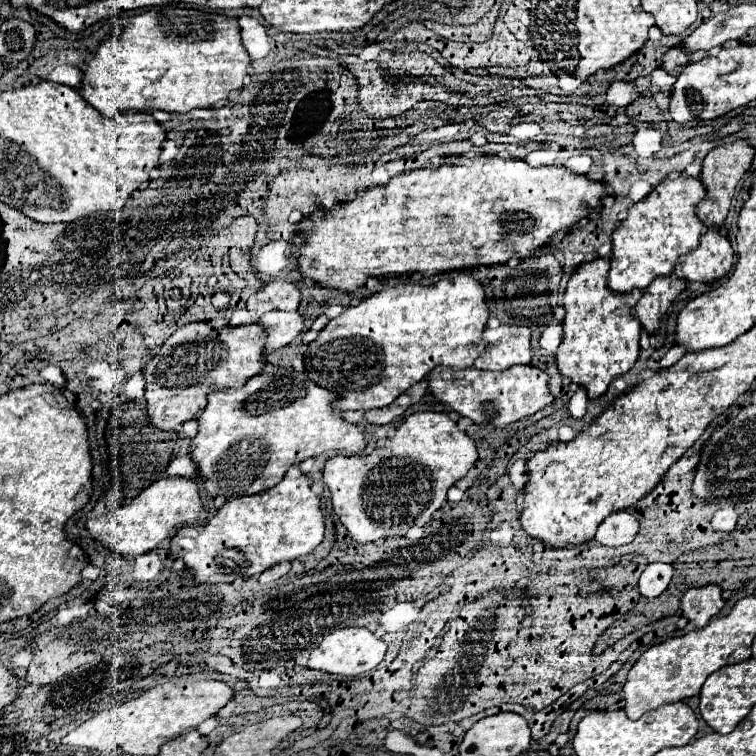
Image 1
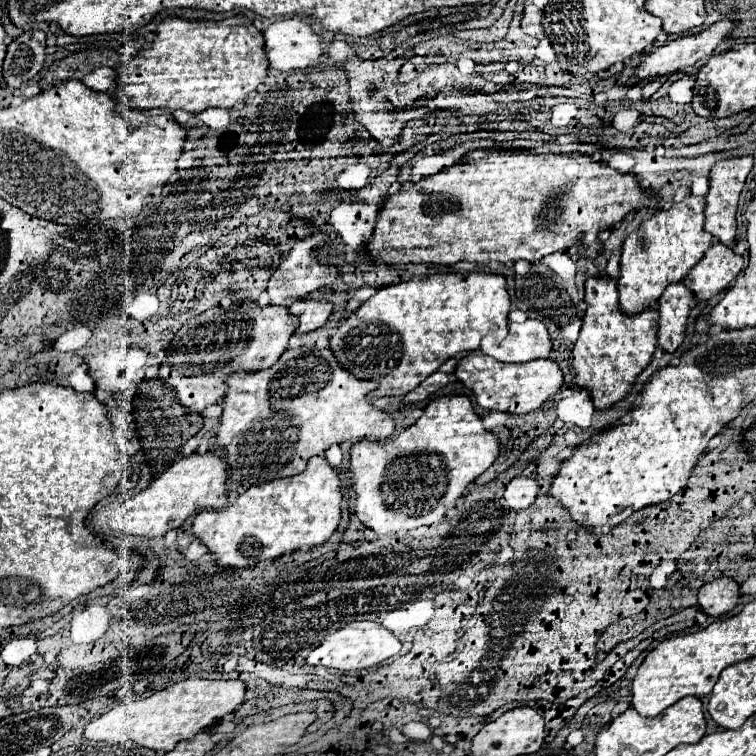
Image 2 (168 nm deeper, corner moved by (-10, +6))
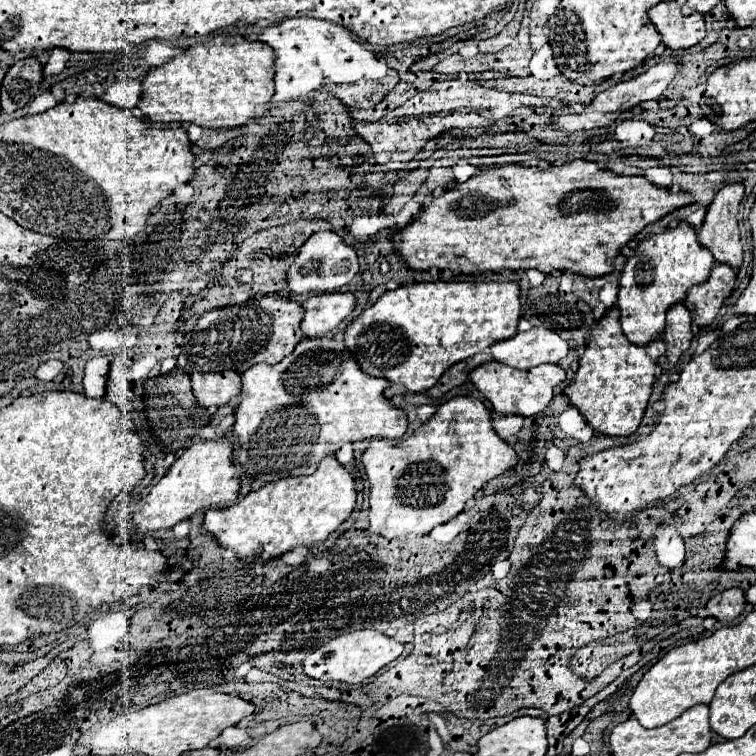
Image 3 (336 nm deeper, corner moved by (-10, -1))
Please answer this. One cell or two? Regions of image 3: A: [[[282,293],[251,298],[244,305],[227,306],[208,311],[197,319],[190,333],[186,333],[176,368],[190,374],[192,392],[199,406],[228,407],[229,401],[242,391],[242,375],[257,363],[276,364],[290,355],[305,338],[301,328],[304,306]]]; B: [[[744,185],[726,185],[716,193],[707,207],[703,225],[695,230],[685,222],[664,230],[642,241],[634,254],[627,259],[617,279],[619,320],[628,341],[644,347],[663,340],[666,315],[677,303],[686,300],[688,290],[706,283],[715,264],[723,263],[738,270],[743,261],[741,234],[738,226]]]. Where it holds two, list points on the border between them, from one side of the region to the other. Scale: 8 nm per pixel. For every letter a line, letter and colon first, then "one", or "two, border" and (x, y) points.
A: one
B: two, border (698, 231), (696, 233), (697, 240), (710, 252), (715, 263)

